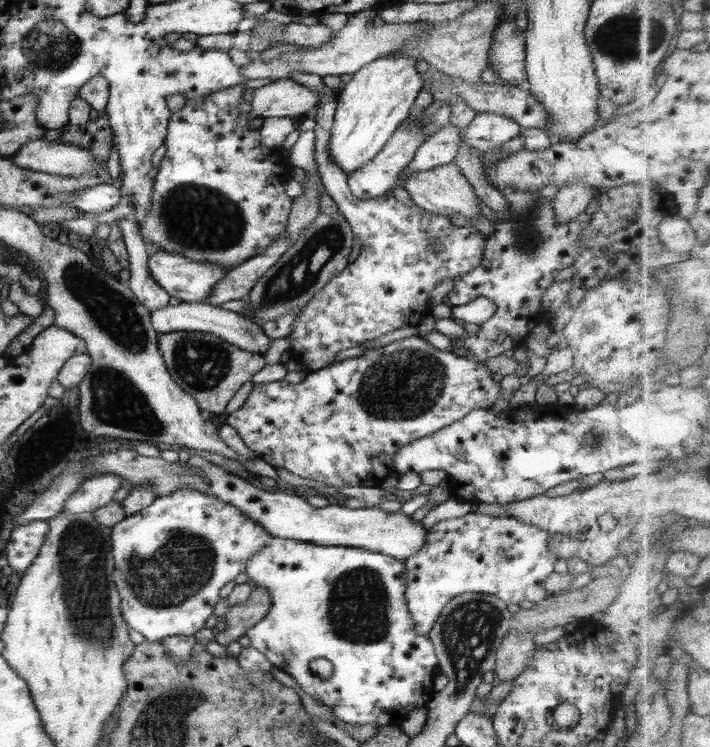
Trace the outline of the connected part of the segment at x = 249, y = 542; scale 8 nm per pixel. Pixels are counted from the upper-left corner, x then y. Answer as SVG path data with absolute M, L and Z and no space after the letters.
M178 488L176 492L172 492L166 496L156 497L154 502L140 510L140 512L134 513L130 516L124 517L121 522L118 522L111 528L110 540L112 546L112 554L114 556L114 570L113 581L118 586L118 592L120 592L120 608L122 611L122 617L129 628L143 634L148 641L161 641L166 636L192 636L202 630L205 626L206 620L213 615L214 605L221 600L220 590L225 584L234 581L236 576L240 572L246 572L246 565L250 562L250 557L254 553L258 553L262 547L266 547L266 543L270 541L272 537L264 528L261 528L256 522L253 522L250 516L242 514L234 504L226 504L222 500L216 498L216 496L210 496L209 493L198 492L194 488Z

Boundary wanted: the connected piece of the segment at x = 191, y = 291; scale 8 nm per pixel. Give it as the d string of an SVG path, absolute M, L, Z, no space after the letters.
M166 251L150 252L148 257L148 270L150 276L158 282L170 296L180 298L187 303L204 303L210 291L214 290L214 284L218 283L232 268L222 268L218 264L202 262L200 260L190 260L182 254Z

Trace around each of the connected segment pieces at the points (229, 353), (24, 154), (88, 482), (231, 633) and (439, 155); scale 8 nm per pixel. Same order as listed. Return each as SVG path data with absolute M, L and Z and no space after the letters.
M186 330L168 332L168 334L162 334L157 343L173 381L197 401L202 411L211 412L213 415L225 412L227 404L242 385L248 380L252 380L252 376L256 372L260 372L267 364L263 355L256 354L256 352L246 352L246 350L242 350L242 348L238 348L238 346L234 346L210 332L186 332Z
M44 138L18 147L11 159L19 167L61 177L78 177L96 168L90 150Z
M104 473L86 478L80 483L80 487L64 501L62 512L72 514L94 512L112 502L114 494L120 487L120 476L116 474Z
M255 586L250 597L242 604L231 606L224 615L226 628L217 631L214 640L222 646L237 641L251 629L259 620L268 614L272 607L272 598L266 588Z
M454 125L441 128L440 131L428 136L416 150L412 162L399 174L395 186L402 187L400 176L410 172L424 172L444 164L450 164L460 147L460 129Z

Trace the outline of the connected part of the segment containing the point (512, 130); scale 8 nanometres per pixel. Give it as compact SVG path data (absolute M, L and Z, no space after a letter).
M479 112L466 127L464 140L482 153L480 160L483 165L492 165L494 161L508 156L501 154L500 145L519 136L520 131L520 125L504 115Z

